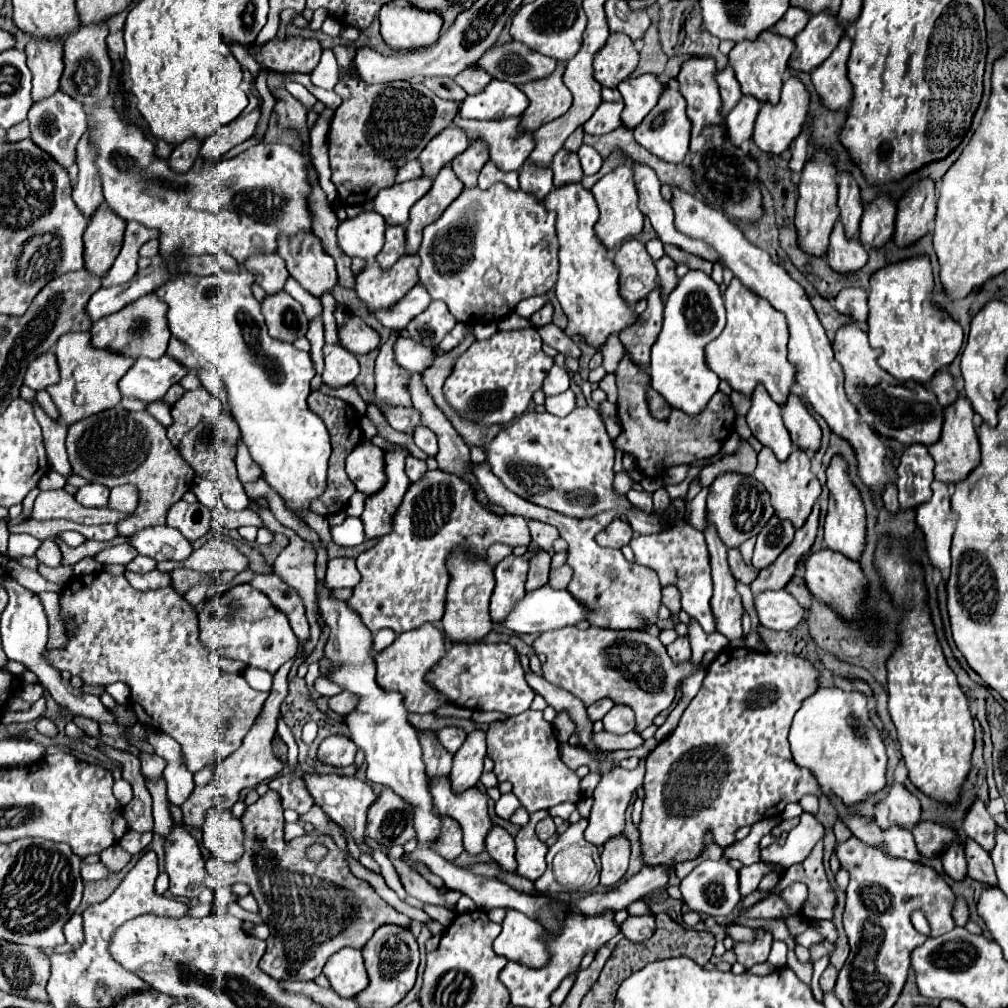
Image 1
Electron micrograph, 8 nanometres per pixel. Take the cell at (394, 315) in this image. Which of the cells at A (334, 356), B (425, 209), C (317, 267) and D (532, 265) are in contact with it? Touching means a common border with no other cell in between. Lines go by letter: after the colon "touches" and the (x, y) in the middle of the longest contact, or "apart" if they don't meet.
A: apart
B: apart
C: apart
D: touches (426, 291)

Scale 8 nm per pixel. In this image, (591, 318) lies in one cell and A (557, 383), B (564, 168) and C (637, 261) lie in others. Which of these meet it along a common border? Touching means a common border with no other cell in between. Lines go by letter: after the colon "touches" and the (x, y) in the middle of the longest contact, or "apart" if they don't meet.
A: apart
B: touches (566, 184)
C: touches (618, 282)

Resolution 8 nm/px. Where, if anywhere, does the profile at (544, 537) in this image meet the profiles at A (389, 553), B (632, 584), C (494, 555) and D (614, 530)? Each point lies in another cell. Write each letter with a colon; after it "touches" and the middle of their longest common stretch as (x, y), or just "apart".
A: touches (528, 532)
B: touches (547, 524)
C: apart
D: apart

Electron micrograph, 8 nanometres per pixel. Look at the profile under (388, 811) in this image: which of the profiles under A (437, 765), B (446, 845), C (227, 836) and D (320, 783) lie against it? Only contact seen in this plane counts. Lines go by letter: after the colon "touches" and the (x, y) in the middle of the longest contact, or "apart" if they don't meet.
A: apart
B: apart
C: apart
D: touches (366, 815)

